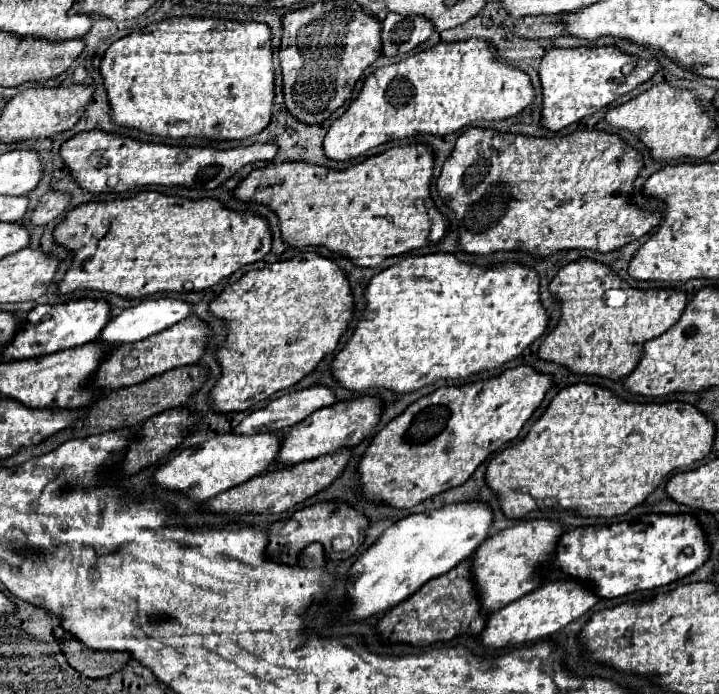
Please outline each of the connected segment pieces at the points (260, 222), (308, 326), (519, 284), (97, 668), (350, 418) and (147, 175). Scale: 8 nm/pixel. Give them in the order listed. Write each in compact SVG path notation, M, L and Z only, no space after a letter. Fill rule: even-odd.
M142 191L134 197L128 197L128 199L118 199L118 201L108 201L108 203L102 203L102 201L90 201L90 203L84 203L84 205L78 205L74 207L72 211L66 213L64 221L56 225L54 229L54 241L66 249L72 251L72 265L70 269L66 271L64 279L58 283L58 295L70 295L78 289L84 289L84 291L100 291L100 293L114 293L122 299L146 299L146 297L152 297L156 293L180 293L180 291L204 291L212 285L216 285L218 281L230 277L232 273L236 273L240 267L248 265L248 263L254 263L254 261L260 261L264 259L264 255L270 251L270 243L272 243L272 237L270 237L270 229L268 229L268 223L264 217L258 217L256 213L252 211L246 211L246 213L238 213L238 211L230 211L226 209L220 201L216 199L198 199L198 201L190 201L190 199L182 199L182 197L170 197L170 195L164 195L164 193L156 193L156 191Z
M302 253L300 259L252 269L240 281L228 285L208 305L208 311L228 325L228 335L222 343L226 351L216 353L222 373L208 395L212 409L216 413L240 413L270 399L276 391L296 385L322 361L324 355L336 349L338 339L352 319L352 307L354 299L346 275L332 259L324 259L318 253Z
M450 253L404 257L396 265L374 275L366 285L366 313L358 321L348 343L336 353L330 365L332 377L348 391L382 387L394 393L410 393L438 379L466 379L482 371L498 369L520 357L548 325L548 313L540 303L538 287L536 271L516 263L486 269L460 263L458 257Z
M62 627L54 629L56 641L60 645L60 649L64 651L68 663L88 675L88 677L106 677L114 671L120 671L128 665L128 661L132 659L130 653L120 653L120 651L98 651L98 649L88 649L86 645L82 645L80 641L76 641L72 637L72 633L64 631ZM64 639L64 641L60 641Z
M358 397L352 401L340 401L324 407L284 433L284 445L280 447L280 457L276 457L276 463L282 467L292 467L294 463L302 463L308 459L312 461L322 455L336 453L344 447L354 447L372 433L372 429L380 421L380 413L382 403L378 397Z
M86 131L62 143L60 157L78 187L90 193L124 193L140 185L182 185L188 189L216 189L244 165L256 161L272 161L276 151L278 149L274 143L254 143L248 147L220 151L212 147L170 147L140 143L104 131Z

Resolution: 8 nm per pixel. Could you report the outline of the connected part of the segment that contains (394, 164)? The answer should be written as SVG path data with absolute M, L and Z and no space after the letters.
M410 143L392 147L380 155L348 167L346 171L332 171L310 163L270 163L254 169L232 191L238 201L268 205L276 211L280 223L282 243L288 247L318 247L324 245L334 253L350 259L356 267L380 267L384 259L412 253L428 243L428 207L432 207L430 179L434 155L424 143Z

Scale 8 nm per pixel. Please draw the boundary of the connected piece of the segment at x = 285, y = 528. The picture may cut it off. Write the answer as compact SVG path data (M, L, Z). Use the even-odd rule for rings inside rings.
M316 503L312 507L304 507L294 511L290 517L282 519L280 523L272 523L268 527L268 547L266 547L266 557L276 563L284 565L296 565L300 559L300 553L306 545L310 543L320 543L324 547L324 555L328 561L338 561L344 559L342 553L336 553L332 549L332 541L338 535L350 535L354 541L354 549L360 547L364 533L368 529L368 519L358 513L356 509L344 505L344 503Z

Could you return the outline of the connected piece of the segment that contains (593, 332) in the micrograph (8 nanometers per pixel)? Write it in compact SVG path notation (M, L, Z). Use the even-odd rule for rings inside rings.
M580 259L562 267L548 291L558 299L562 315L542 341L538 357L558 363L574 375L598 375L612 381L632 373L642 357L644 343L668 331L680 319L688 303L686 293L678 289L632 289L608 265L590 259ZM612 287L620 287L628 293L628 301L620 309L606 307L602 301L602 295Z

